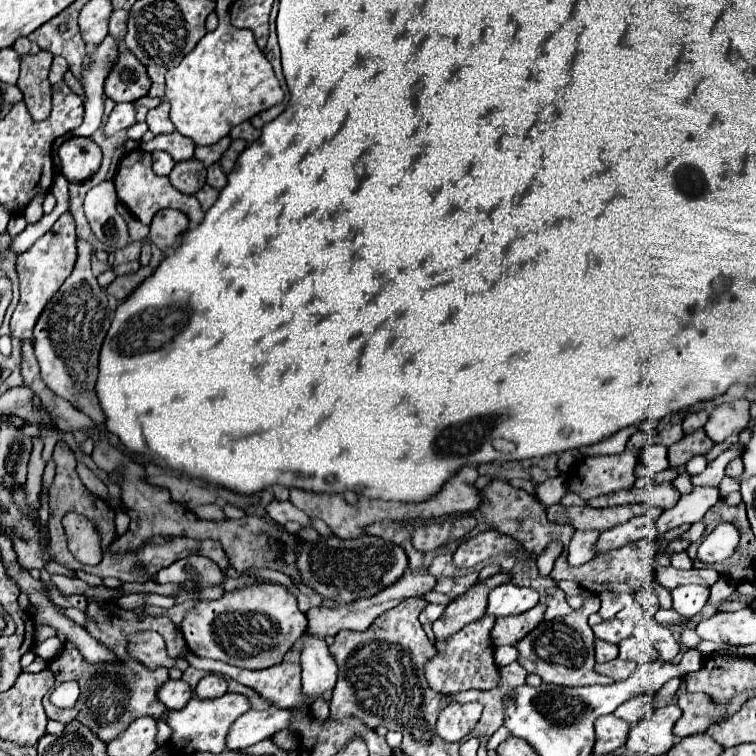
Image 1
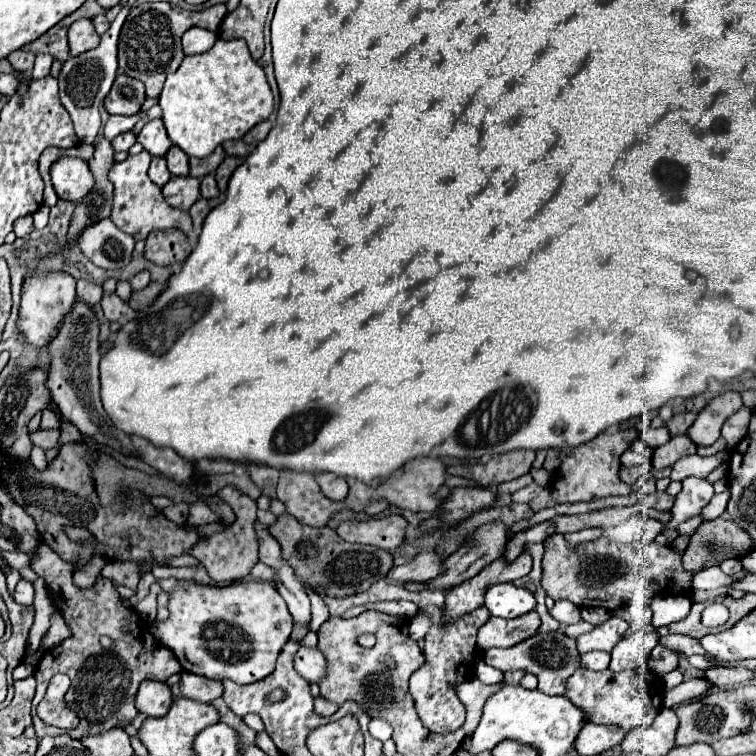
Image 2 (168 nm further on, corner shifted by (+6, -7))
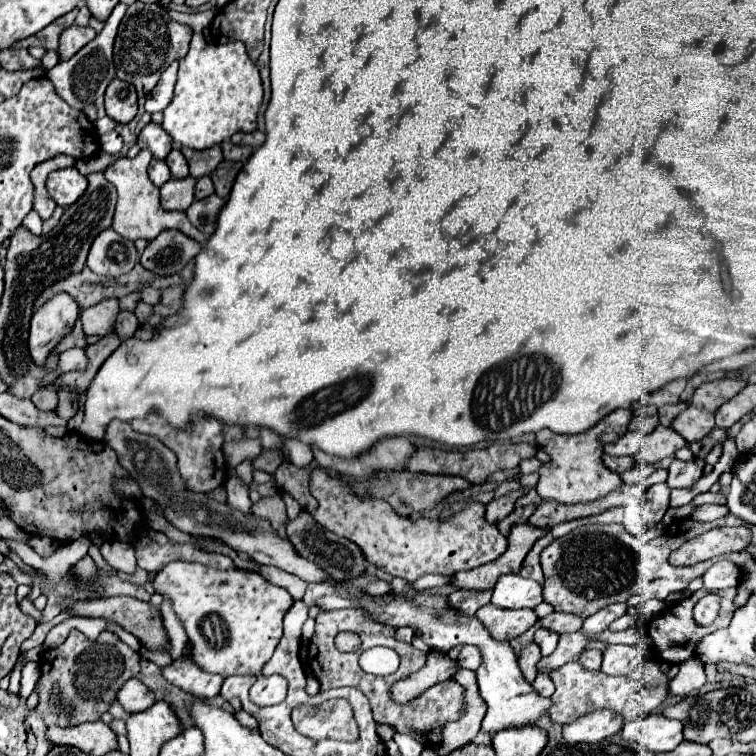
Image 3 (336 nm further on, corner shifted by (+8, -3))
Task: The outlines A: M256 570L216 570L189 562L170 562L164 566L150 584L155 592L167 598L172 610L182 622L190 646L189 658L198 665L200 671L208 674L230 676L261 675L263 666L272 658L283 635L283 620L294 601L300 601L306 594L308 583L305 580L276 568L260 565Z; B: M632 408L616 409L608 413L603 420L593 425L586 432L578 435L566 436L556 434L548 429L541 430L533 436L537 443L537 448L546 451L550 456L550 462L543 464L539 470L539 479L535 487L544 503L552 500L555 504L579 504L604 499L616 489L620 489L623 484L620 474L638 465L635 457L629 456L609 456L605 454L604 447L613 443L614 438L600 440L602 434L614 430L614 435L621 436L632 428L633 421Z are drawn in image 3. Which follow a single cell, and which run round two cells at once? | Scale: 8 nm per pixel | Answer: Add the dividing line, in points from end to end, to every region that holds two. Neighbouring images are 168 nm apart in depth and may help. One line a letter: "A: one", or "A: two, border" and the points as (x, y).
A: two, border (254, 571), (274, 584), (283, 587), (293, 601)
B: two, border (604, 453), (602, 456), (603, 463), (619, 474)

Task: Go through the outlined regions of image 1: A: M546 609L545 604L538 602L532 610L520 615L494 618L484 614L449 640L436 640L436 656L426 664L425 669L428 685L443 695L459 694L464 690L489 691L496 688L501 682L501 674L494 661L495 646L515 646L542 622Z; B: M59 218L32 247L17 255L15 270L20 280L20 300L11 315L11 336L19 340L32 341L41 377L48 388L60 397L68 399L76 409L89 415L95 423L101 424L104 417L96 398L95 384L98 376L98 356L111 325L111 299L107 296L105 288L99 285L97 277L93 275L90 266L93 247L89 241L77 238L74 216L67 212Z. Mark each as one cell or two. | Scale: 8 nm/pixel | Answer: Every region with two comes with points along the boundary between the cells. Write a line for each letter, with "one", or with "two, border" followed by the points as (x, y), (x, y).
A: two, border (495, 618), (490, 632), (494, 646)
B: two, border (77, 238), (76, 258), (71, 273), (52, 294), (36, 318), (32, 327), (32, 340)

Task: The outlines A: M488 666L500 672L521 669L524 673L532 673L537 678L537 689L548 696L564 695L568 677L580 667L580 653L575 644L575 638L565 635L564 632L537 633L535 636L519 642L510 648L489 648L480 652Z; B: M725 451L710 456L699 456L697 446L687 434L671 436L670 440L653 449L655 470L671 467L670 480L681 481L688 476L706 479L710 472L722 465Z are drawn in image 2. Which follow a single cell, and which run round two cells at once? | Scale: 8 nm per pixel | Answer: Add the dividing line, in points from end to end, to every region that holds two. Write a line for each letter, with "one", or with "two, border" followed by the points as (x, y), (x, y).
A: one
B: two, border (697, 453), (685, 455), (671, 467)

